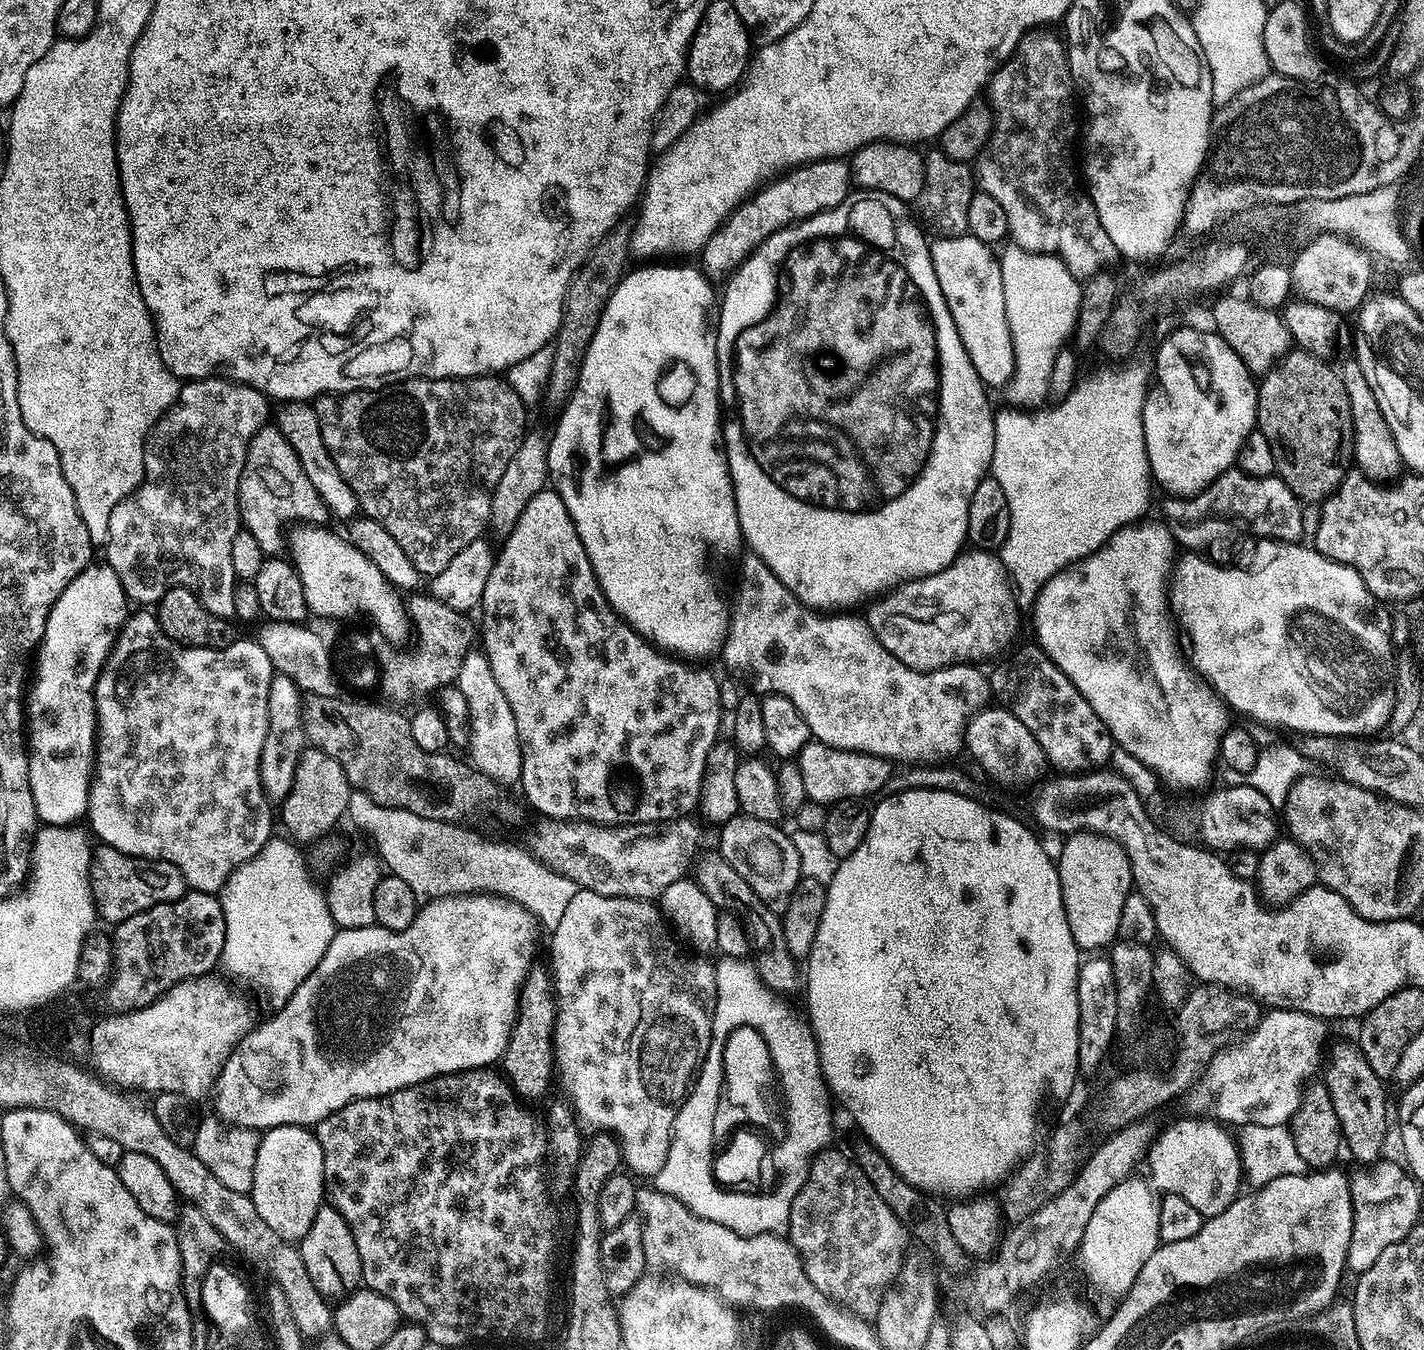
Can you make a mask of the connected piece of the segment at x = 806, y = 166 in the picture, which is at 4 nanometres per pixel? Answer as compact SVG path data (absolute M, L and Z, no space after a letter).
M833 158L814 160L793 167L768 183L752 192L739 207L733 209L716 232L710 234L706 246L700 249L699 263L709 277L723 277L731 273L760 243L770 238L770 234L796 223L797 220L807 220L810 216L817 216L820 212L841 204L850 195L848 184L853 183L853 178L849 165L843 159Z

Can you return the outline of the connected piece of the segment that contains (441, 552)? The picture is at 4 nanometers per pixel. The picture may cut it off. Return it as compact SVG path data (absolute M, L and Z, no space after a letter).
M496 374L449 378L447 380L404 378L396 383L400 382L401 384L396 384L393 388L388 389L380 386L375 390L322 396L315 401L314 407L322 430L322 442L326 442L326 450L330 450L330 454L334 458L334 466L338 466L342 478L346 478L350 490L354 490L359 511L367 519L377 520L388 531L390 538L394 538L394 542L398 542L398 546L402 546L402 550L406 550L406 558L410 558L410 562L414 562L414 566L420 572L421 577L433 578L442 570L446 570L446 566L450 566L454 554L458 554L466 546L470 546L470 542L481 539L485 535L484 528L486 532L492 519L494 490L502 479L506 466L510 466L510 458L514 458L525 431L529 427L529 409L508 382Z

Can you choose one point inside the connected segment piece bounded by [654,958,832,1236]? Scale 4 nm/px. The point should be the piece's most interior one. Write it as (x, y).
(742, 1000)

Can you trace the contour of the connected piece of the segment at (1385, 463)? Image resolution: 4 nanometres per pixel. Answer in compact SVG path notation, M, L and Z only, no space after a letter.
M1348 354L1338 364L1338 371L1342 386L1346 386L1346 398L1350 400L1352 459L1355 467L1377 482L1386 482L1397 477L1401 471L1399 468L1402 468L1398 446L1394 442L1394 434L1390 434L1390 426L1386 426L1386 418L1382 418L1382 406L1378 406L1378 398L1374 398L1374 390L1370 390L1370 382L1366 382L1366 374L1359 360L1355 355Z

